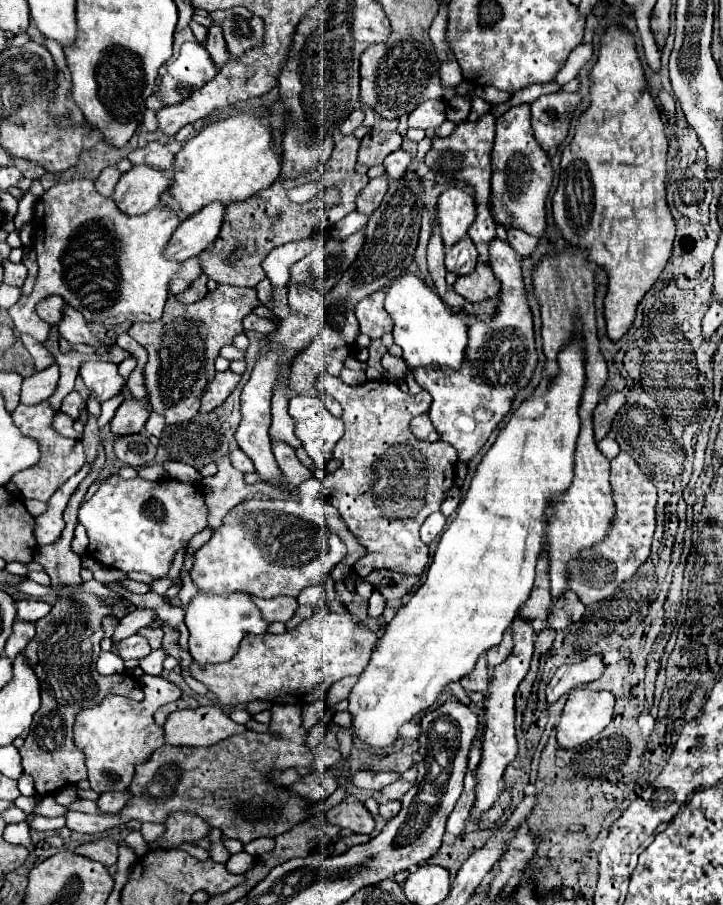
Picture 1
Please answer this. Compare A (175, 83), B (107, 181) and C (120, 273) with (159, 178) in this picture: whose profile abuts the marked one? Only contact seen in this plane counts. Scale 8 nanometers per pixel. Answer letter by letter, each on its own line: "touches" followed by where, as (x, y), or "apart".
A: apart
B: touches (115, 185)
C: touches (131, 213)

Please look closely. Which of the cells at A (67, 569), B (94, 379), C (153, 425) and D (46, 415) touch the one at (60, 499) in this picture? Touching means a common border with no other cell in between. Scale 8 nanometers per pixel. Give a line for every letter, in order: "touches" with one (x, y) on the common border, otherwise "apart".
A: touches (65, 507)
B: apart
C: apart
D: touches (66, 480)

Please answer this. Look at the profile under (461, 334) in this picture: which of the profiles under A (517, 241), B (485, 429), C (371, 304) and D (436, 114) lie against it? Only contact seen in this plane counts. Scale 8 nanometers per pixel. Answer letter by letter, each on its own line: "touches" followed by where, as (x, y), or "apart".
A: apart
B: touches (452, 368)
C: touches (387, 310)
D: apart

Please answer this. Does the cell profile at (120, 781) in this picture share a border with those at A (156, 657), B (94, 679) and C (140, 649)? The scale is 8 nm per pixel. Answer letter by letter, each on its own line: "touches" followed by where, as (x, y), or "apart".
A: touches (152, 674)
B: touches (96, 706)
C: apart

